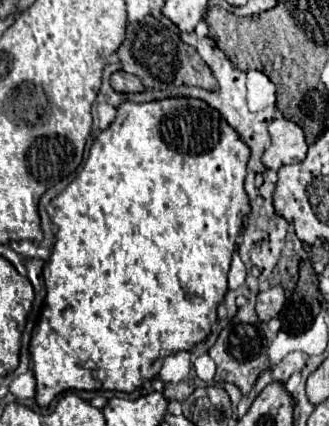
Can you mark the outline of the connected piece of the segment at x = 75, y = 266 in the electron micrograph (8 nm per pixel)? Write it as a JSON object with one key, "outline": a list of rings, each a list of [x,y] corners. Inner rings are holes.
{"outline":[[[174,97],[150,103],[126,101],[118,107],[114,123],[94,139],[88,161],[84,163],[78,177],[46,207],[58,233],[56,233],[56,245],[50,255],[50,263],[44,265],[44,281],[46,281],[46,307],[42,311],[44,321],[38,323],[30,339],[32,371],[36,377],[36,403],[40,407],[48,407],[50,401],[64,391],[132,393],[140,385],[152,381],[158,375],[166,357],[176,355],[180,351],[192,351],[194,345],[198,345],[210,335],[210,327],[216,323],[216,307],[228,291],[226,275],[230,269],[232,253],[236,251],[236,239],[240,237],[240,231],[246,225],[246,217],[250,215],[248,195],[244,191],[248,157],[250,149],[240,141],[238,133],[222,119],[222,115],[216,109],[208,107],[200,99]]]}

